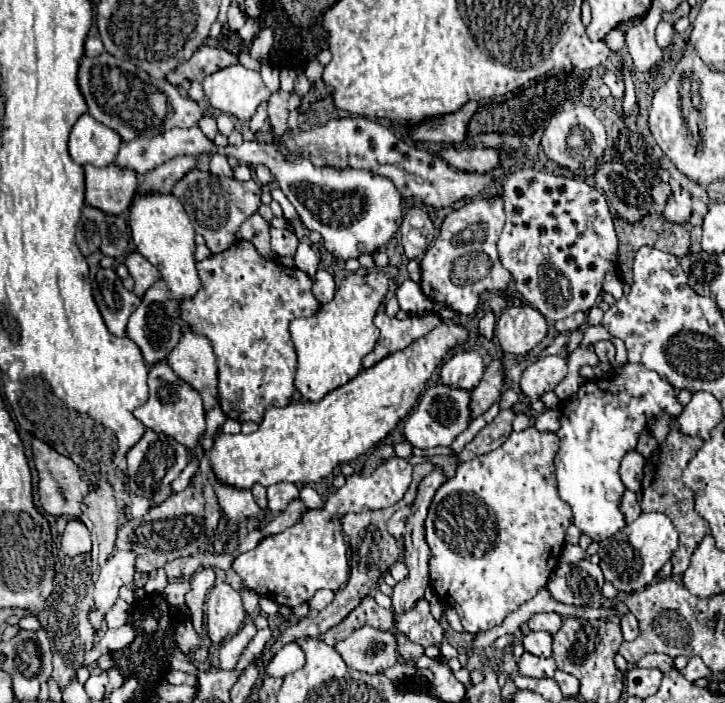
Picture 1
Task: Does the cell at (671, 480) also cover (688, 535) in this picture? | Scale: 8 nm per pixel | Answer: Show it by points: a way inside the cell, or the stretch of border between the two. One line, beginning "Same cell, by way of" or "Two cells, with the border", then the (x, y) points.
Same cell, by way of (670, 508)

